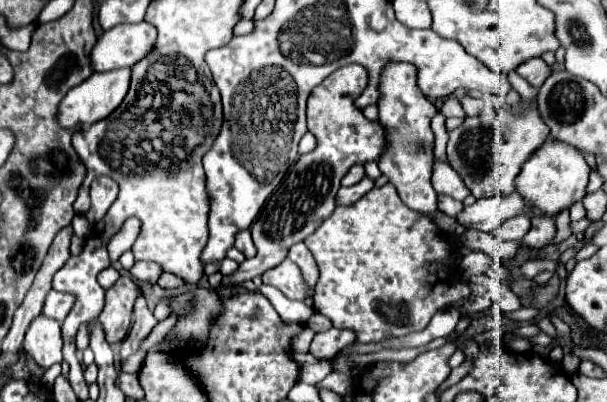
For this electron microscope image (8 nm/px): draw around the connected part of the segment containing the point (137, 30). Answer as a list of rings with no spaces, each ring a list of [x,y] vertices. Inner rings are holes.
[[[149,22],[119,24],[109,28],[91,52],[91,64],[95,70],[127,68],[143,60],[155,46],[157,30]]]

